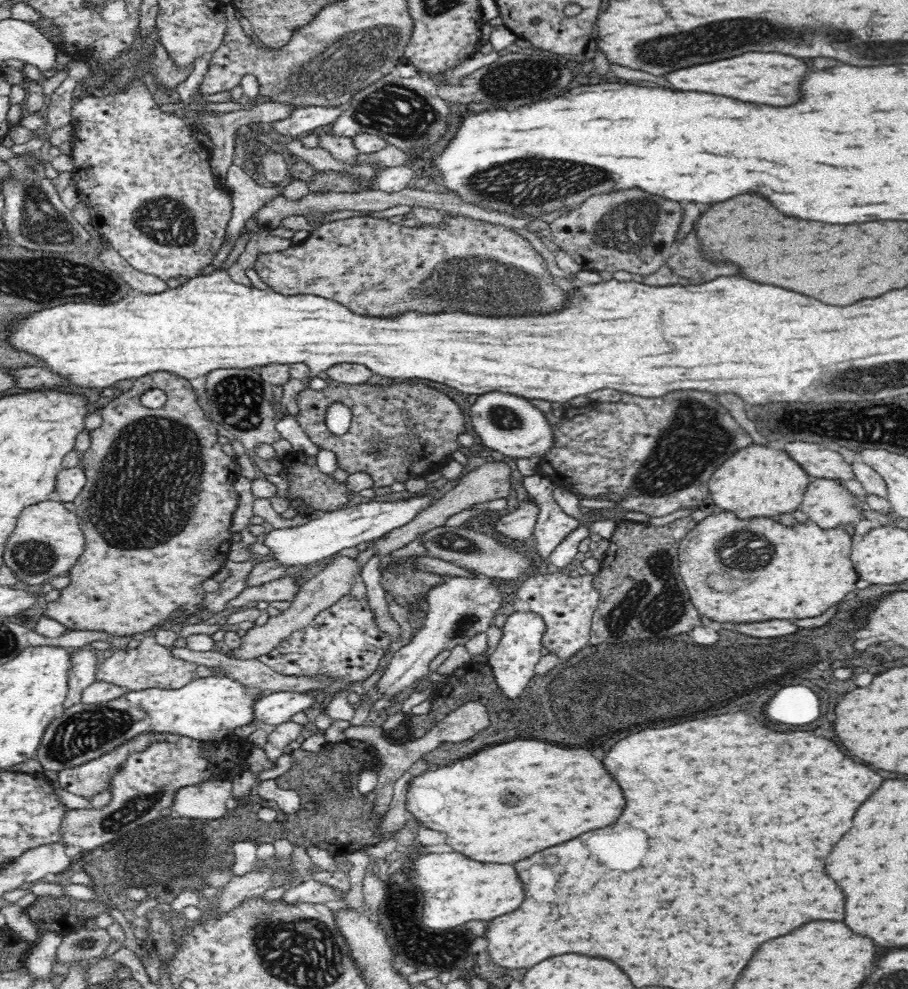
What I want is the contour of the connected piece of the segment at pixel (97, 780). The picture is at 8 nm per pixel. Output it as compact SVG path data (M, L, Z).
M144 732L140 736L131 738L132 740L128 740L128 742L120 744L118 748L106 752L104 756L100 756L96 760L90 760L76 768L66 768L66 770L60 771L58 782L64 790L68 790L76 796L84 796L90 801L92 796L108 791L112 776L123 768L126 760L133 753L140 753L154 744L162 743L162 740L168 740L169 735L168 733Z

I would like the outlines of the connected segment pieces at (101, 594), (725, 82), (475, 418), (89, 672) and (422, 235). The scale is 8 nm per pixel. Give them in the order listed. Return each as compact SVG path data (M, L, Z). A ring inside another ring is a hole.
M160 371L133 379L132 387L121 395L114 396L113 400L100 410L100 416L103 418L102 425L89 432L91 445L80 454L79 465L84 468L87 481L80 494L73 500L75 513L79 518L79 525L85 536L85 547L76 564L69 570L69 585L61 590L59 599L47 604L43 616L57 620L70 630L104 631L125 641L134 634L146 633L146 631L147 634L154 633L165 624L174 610L178 610L178 608L183 608L187 612L186 617L202 611L201 602L208 589L206 585L209 582L211 583L212 576L221 566L229 565L227 558L233 543L231 522L239 505L239 496L236 493L234 481L238 480L241 474L240 467L234 457L226 455L222 450L222 444L217 442L219 435L216 426L212 419L202 412L202 408L198 404L198 398L194 394L194 388L190 385L189 380L185 378ZM152 388L164 390L166 393L167 400L161 408L150 409L143 406L140 401L140 396L146 390L152 390Z
M752 52L742 54L734 60L720 60L710 64L696 64L690 68L680 68L664 78L672 84L676 90L696 90L696 92L710 92L710 94L722 94L732 96L744 102L758 102L758 104L792 104L798 96L798 86L802 76L808 72L808 66L792 56L778 54L778 52Z
M487 392L478 396L478 400L470 408L470 420L474 432L480 436L482 444L511 457L519 458L543 456L554 446L553 420L542 413L526 398L502 392Z
M83 647L83 649L70 649L72 666L68 670L68 693L63 704L64 709L71 708L81 702L82 692L97 681L96 655Z
M444 215L442 226L419 224L415 228L369 216L323 223L305 241L283 252L258 253L254 270L272 291L286 296L312 293L335 300L356 314L372 317L395 317L406 311L436 314L446 310L504 316L504 312L550 312L564 306L566 292L554 284L544 258L526 238L502 225Z

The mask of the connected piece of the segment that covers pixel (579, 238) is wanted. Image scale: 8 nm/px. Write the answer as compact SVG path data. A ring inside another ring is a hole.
M640 190L614 192L590 196L580 208L568 216L556 218L548 224L547 241L552 241L583 269L626 270L642 277L654 274L666 266L667 260L676 251L677 233L682 222L682 208L678 202L648 196Z

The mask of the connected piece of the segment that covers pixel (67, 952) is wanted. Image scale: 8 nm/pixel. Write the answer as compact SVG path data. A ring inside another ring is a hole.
M78 928L63 936L62 942L56 949L58 964L88 964L100 956L111 941L106 929Z

